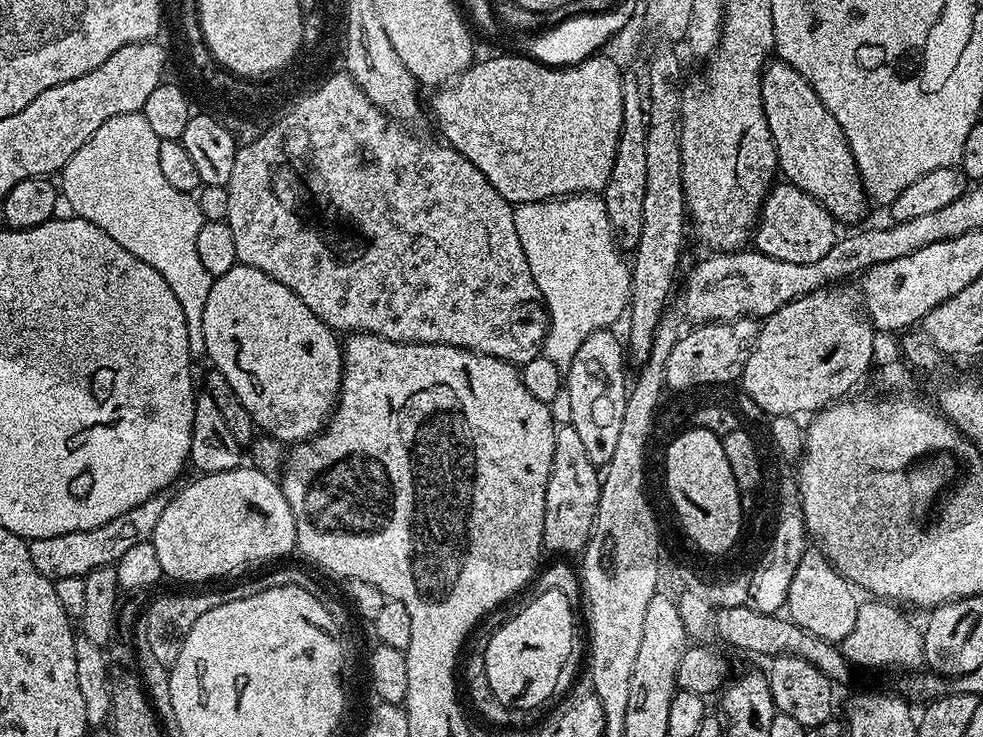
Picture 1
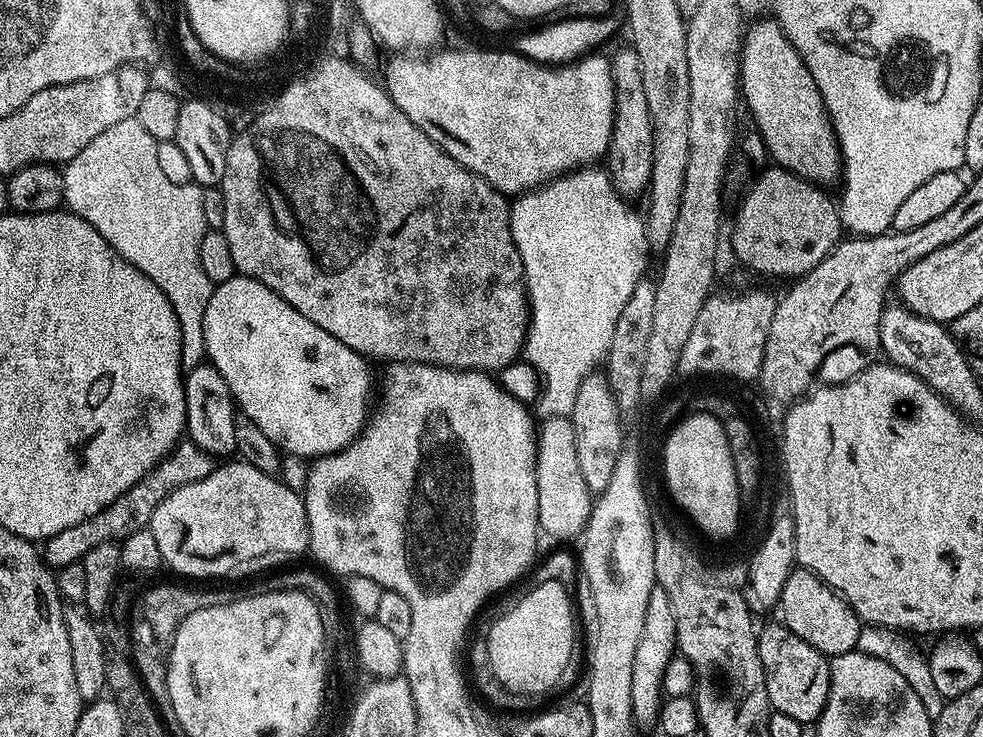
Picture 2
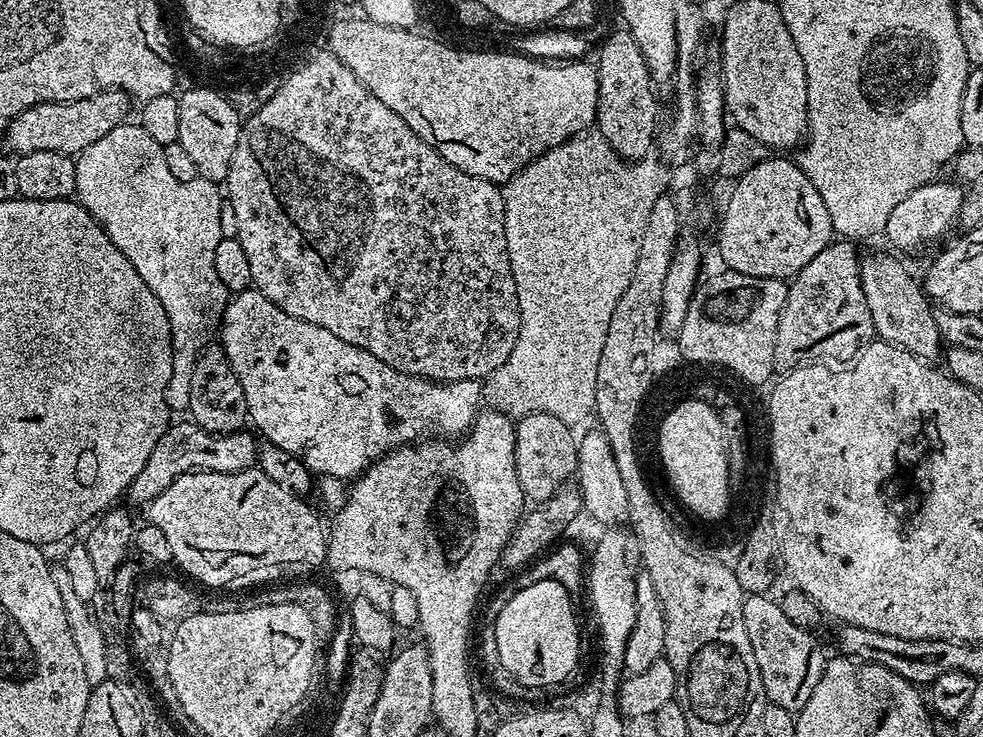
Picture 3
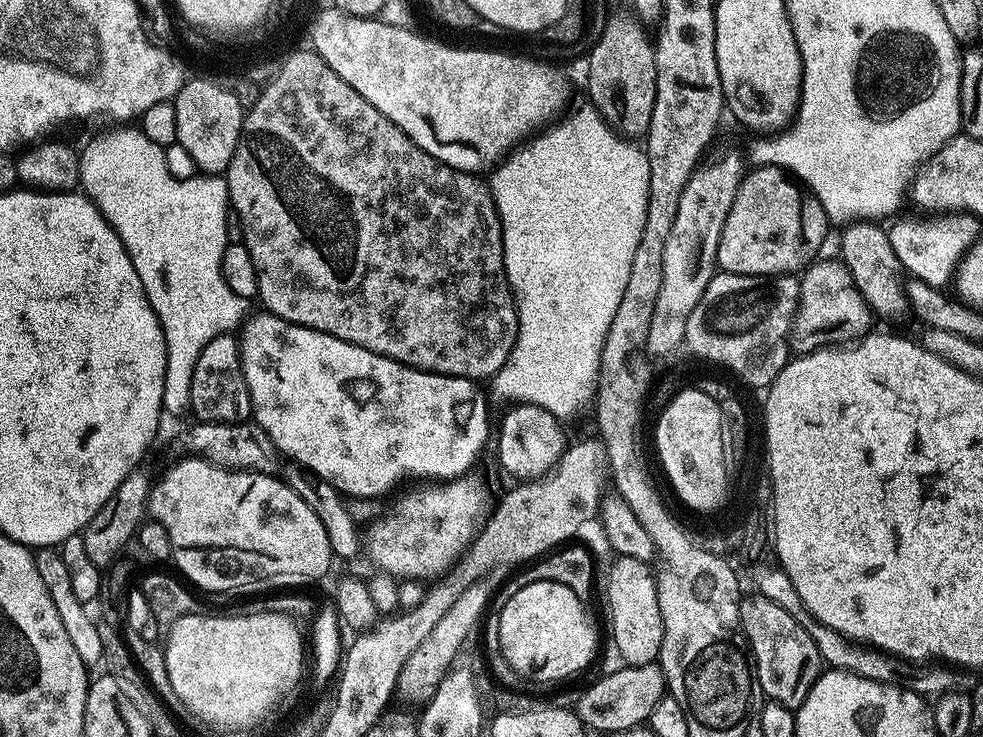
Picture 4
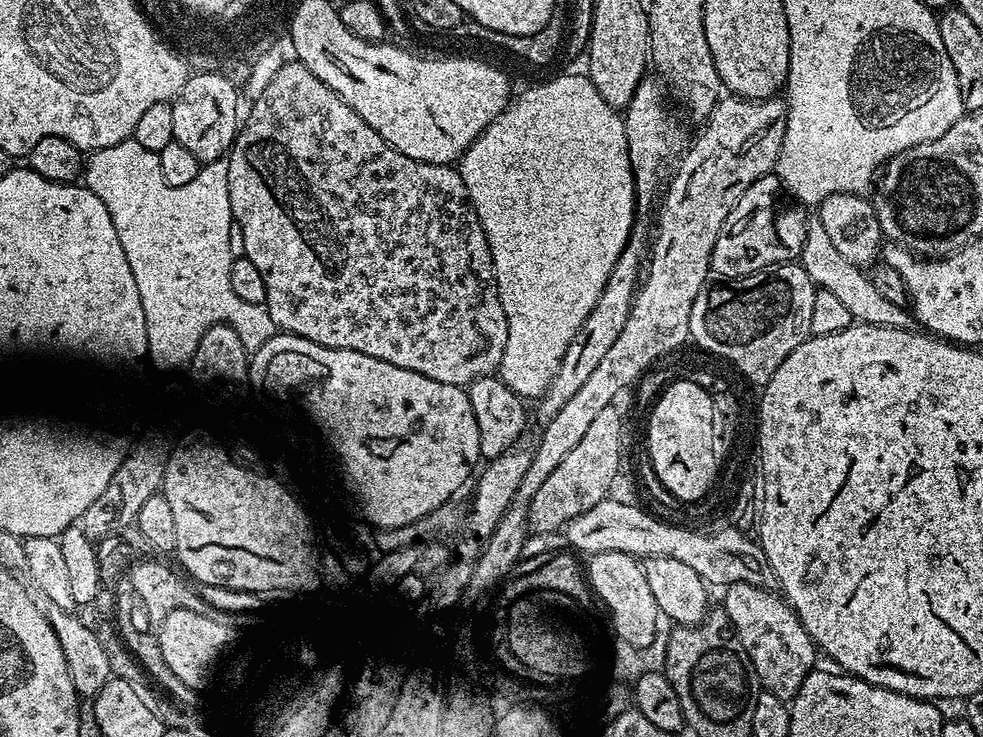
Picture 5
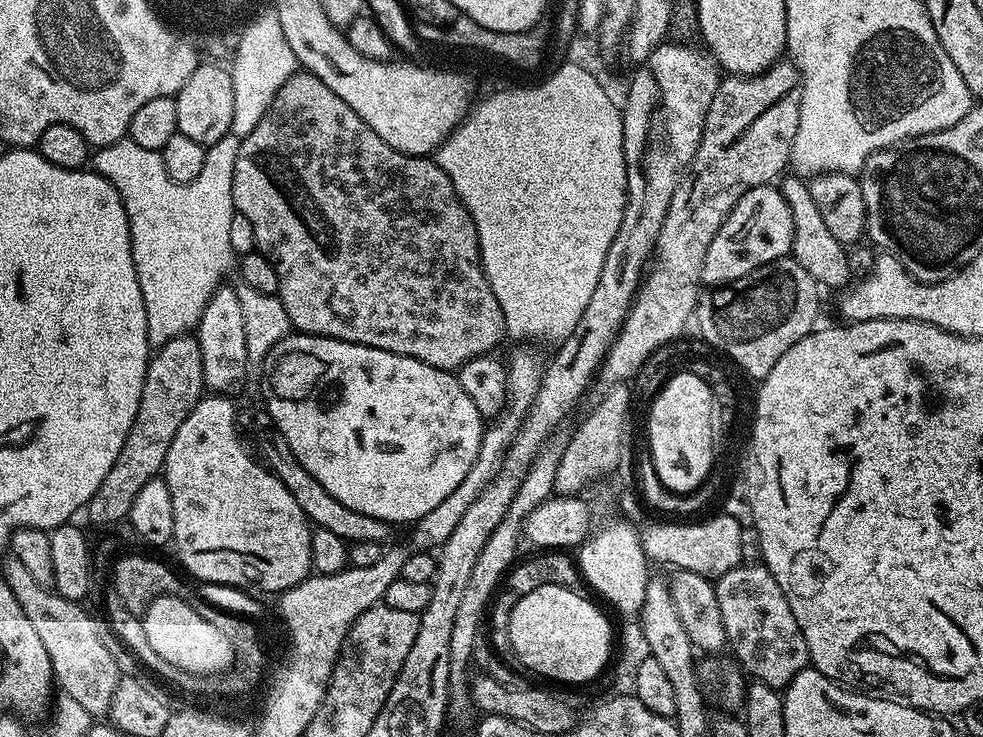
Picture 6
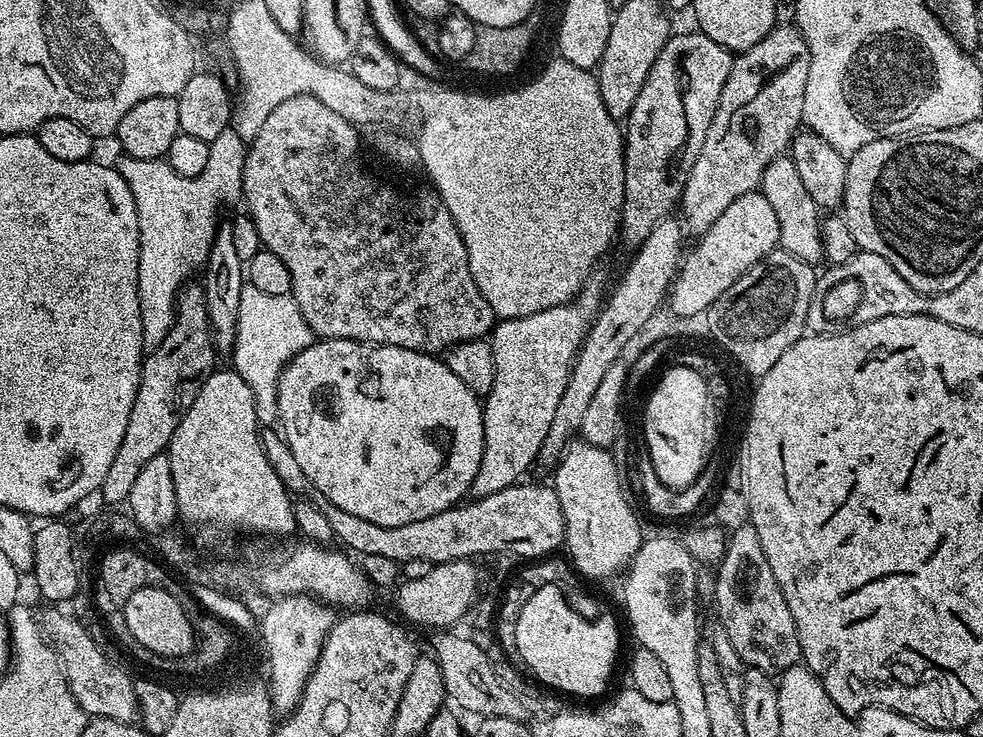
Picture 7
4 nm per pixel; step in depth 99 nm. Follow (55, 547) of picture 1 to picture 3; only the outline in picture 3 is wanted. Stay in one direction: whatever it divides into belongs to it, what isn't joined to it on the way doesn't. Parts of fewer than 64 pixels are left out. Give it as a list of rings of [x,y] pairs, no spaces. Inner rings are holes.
[[[185,422],[185,424],[173,423],[158,438],[150,458],[146,458],[146,466],[138,473],[138,478],[128,488],[126,493],[127,499],[132,499],[134,503],[147,505],[170,482],[182,478],[182,474],[191,472],[210,472],[210,473],[238,473],[244,472],[245,469],[251,468],[256,461],[256,440],[247,433],[249,431],[241,430],[232,432],[229,435],[213,435],[199,428],[197,424]]]

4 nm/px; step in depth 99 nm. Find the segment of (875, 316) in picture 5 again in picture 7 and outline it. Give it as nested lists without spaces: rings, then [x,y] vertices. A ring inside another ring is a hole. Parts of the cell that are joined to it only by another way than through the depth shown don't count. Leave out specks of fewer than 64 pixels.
[[[791,155],[780,156],[770,162],[770,166],[766,166],[764,176],[760,179],[759,191],[763,192],[766,202],[770,202],[774,215],[778,218],[779,251],[807,264],[819,265],[818,262],[824,260],[824,247],[820,236],[822,212],[816,207],[814,198],[810,198],[810,193],[806,191],[806,185],[802,183],[798,166],[794,166]]]

